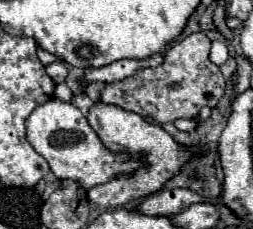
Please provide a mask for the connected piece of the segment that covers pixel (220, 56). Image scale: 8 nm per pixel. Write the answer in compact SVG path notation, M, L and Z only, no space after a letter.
M215 40L215 42L213 42L213 46L211 46L211 54L209 54L209 58L211 58L217 66L225 64L225 60L229 58L229 50L227 50L227 46L225 46L223 42Z

